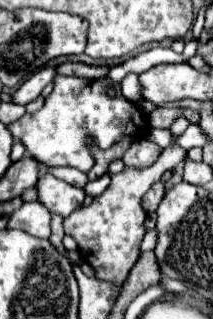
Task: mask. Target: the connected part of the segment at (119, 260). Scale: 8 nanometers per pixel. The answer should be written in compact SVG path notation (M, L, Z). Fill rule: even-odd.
M179 146L165 148L153 166L135 170L135 188L107 188L101 196L93 200L89 208L75 210L71 216L65 218L65 234L75 238L85 262L93 266L99 280L123 282L129 276L131 266L137 262L139 256L139 244L145 236L143 220L147 214L141 208L141 198L157 182L157 178L161 178L165 170L175 168L183 160L183 156L185 150Z

